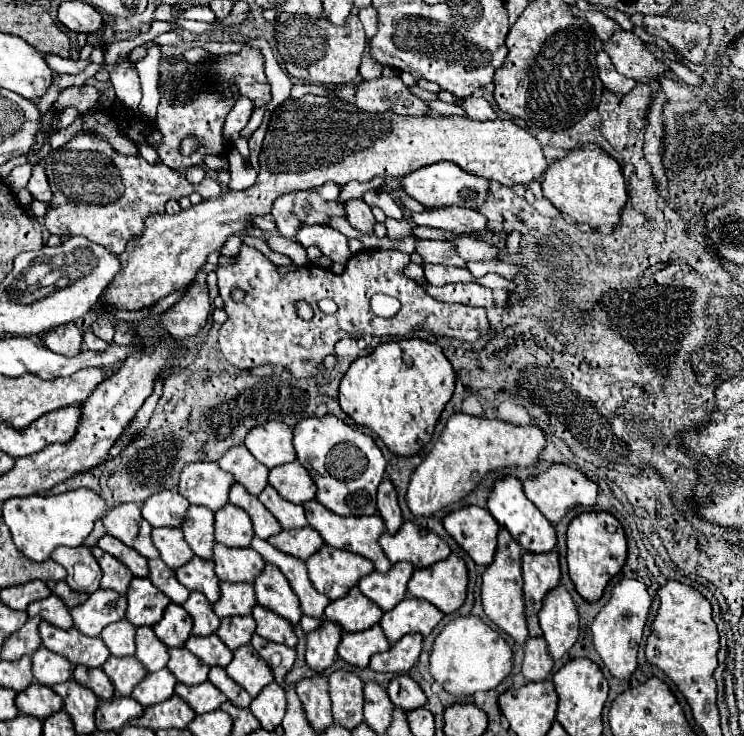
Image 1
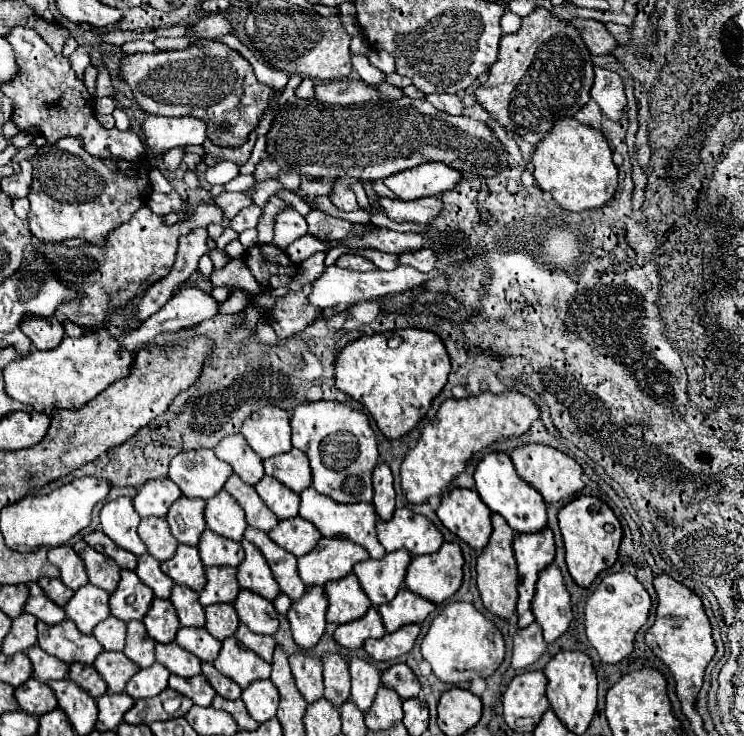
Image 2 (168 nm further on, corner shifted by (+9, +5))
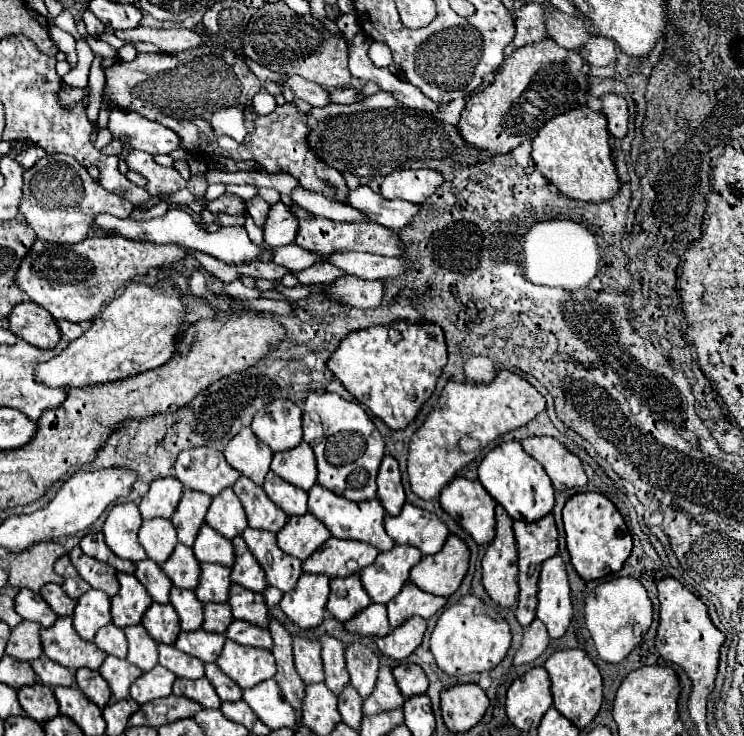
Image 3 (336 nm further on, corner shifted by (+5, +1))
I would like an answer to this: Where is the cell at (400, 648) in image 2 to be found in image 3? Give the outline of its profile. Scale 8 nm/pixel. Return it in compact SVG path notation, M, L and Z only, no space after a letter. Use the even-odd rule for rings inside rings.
M412 616L386 636L374 638L374 642L384 656L402 660L408 658L420 646L424 632L426 632L426 620L420 616Z

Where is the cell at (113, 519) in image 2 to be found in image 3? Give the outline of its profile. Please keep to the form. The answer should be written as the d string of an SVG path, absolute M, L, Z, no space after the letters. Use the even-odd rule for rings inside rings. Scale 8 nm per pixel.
M126 502L126 504L116 504L102 528L102 534L106 538L108 548L118 554L120 558L138 562L146 558L144 548L138 542L138 530L142 524L142 516L140 510L134 502Z

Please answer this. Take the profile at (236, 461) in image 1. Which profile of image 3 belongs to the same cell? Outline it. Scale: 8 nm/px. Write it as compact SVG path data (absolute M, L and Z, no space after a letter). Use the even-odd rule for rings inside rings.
M244 428L228 442L228 446L224 448L224 458L240 474L262 486L264 476L270 470L272 450L264 442L260 442L250 428Z

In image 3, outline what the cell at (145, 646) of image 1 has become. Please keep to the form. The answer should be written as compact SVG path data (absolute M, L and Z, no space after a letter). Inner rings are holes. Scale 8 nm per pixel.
M142 624L124 628L128 638L128 656L126 660L138 666L142 672L152 670L158 664L158 644L150 638Z

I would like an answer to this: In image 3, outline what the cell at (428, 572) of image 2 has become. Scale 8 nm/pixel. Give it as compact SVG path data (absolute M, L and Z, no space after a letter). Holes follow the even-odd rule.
M450 534L438 554L422 556L422 560L410 570L410 582L414 582L420 590L448 598L462 582L468 570L468 558L470 550L466 542Z

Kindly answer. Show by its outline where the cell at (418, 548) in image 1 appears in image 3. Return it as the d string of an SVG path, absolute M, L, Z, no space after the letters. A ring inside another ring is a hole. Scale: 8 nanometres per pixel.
M410 502L402 506L398 516L386 516L384 528L396 544L412 544L422 554L440 552L448 538L446 524L434 512L416 508Z

